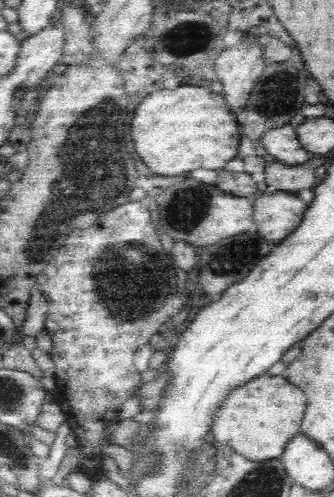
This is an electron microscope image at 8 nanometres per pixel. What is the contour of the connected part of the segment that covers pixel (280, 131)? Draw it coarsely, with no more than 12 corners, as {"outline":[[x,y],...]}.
{"outline":[[282,125],[261,136],[261,145],[288,166],[312,158],[296,127]]}

